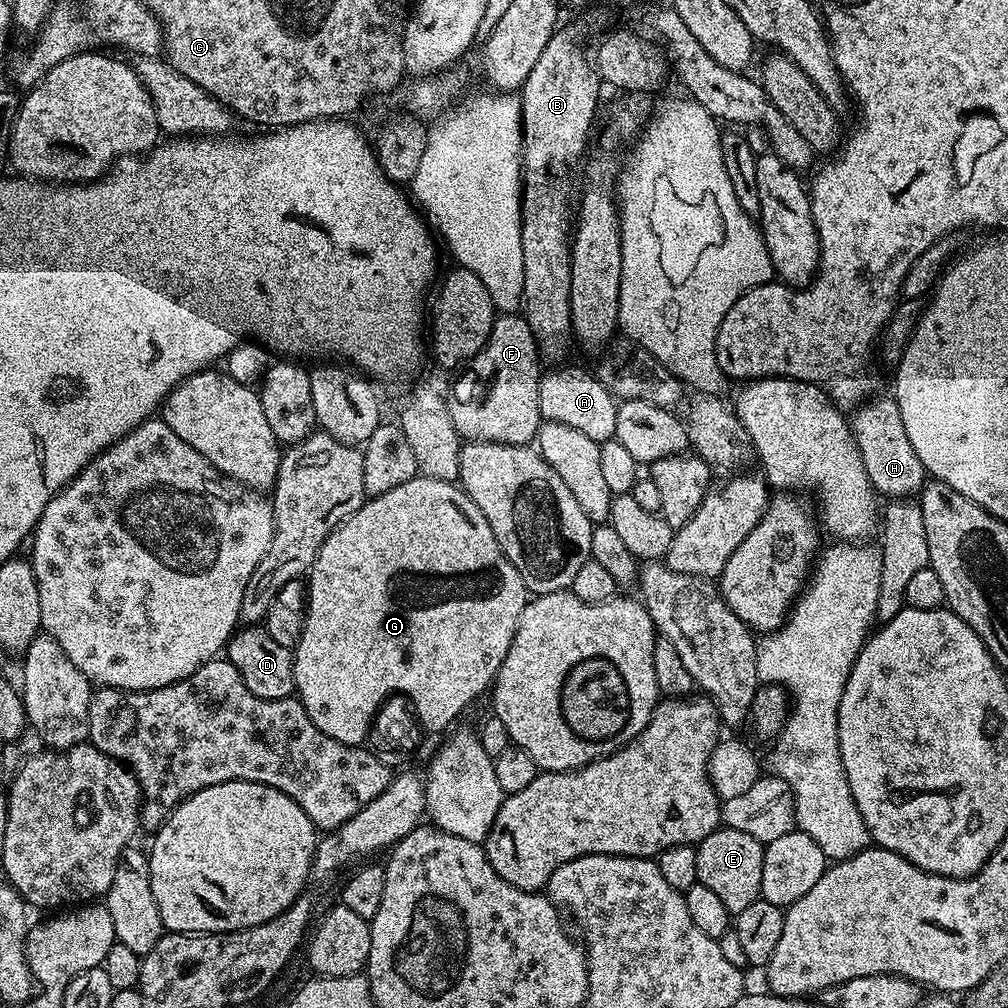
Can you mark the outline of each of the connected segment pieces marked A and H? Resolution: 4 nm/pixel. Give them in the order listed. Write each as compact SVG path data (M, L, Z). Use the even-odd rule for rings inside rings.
M564 366L553 367L556 368L553 372L545 371L541 375L540 385L538 386L538 410L541 417L545 421L557 420L559 424L572 426L574 430L582 430L582 434L601 442L613 439L618 426L618 401L616 397L610 394L610 390L606 390L604 383L589 369L587 372L584 368L560 367Z
M891 395L879 396L865 400L851 413L852 437L860 447L862 462L866 466L866 474L872 487L881 497L915 497L926 483L924 467L918 454L914 454L914 446L910 446L906 426L902 423L902 410L898 410L898 402Z

